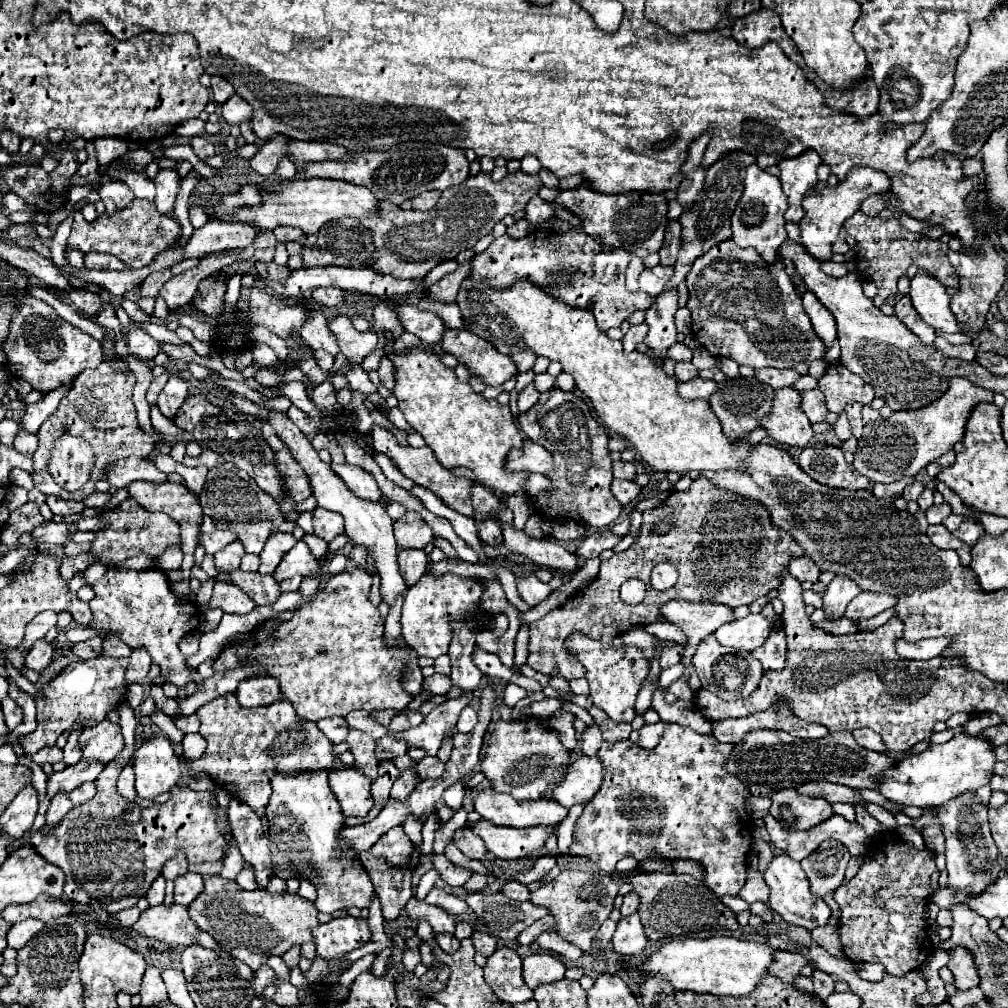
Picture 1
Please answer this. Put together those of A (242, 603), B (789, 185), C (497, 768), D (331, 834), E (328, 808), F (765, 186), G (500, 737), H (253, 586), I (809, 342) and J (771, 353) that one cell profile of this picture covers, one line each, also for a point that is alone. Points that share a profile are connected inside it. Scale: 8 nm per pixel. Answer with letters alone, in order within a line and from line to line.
A
B
C G
D E
F
H
I J

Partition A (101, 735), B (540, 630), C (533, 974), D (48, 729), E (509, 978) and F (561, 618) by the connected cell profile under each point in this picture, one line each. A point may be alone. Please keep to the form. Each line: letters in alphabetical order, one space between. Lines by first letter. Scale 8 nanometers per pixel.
A
B F
C
D
E

